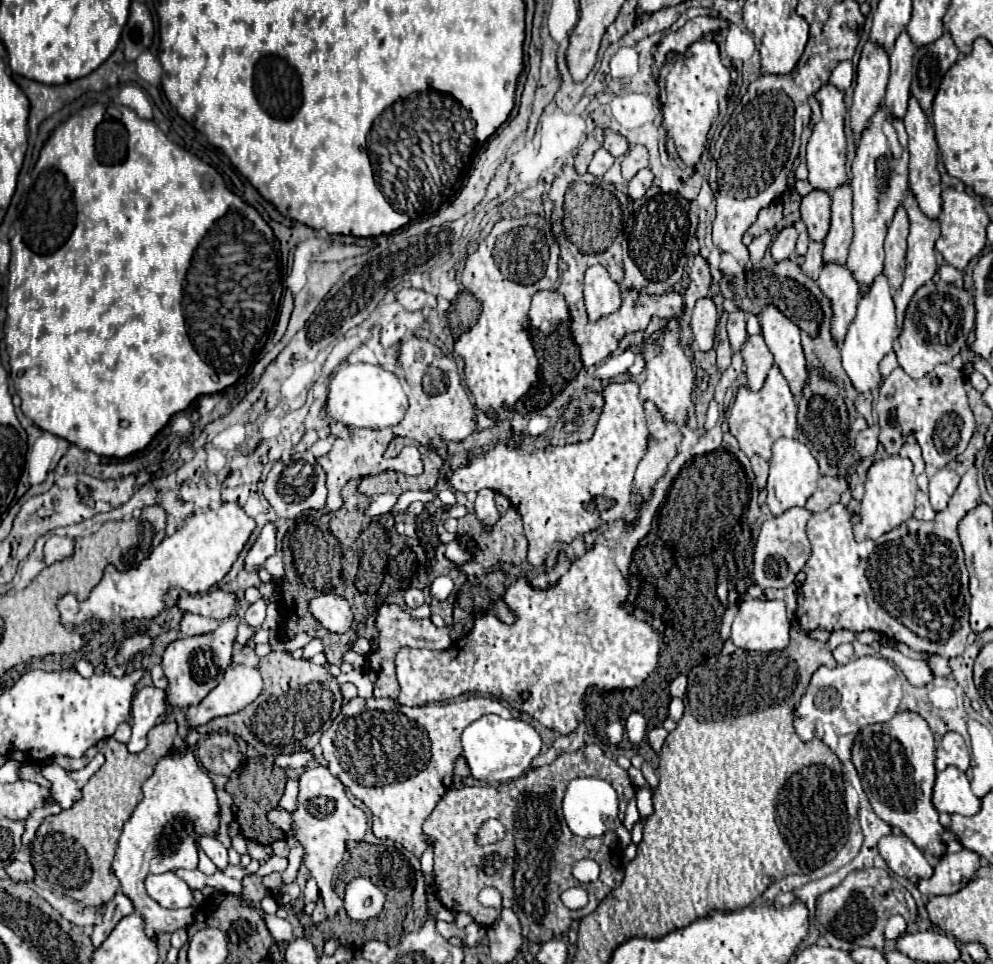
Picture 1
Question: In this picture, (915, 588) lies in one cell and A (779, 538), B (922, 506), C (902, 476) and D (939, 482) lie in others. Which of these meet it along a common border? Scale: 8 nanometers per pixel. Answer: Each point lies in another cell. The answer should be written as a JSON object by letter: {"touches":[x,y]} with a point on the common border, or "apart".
{"A":{"touches":[808,541]},"B":{"touches":[925,520]},"C":{"touches":[879,535]},"D":{"touches":[951,496]}}

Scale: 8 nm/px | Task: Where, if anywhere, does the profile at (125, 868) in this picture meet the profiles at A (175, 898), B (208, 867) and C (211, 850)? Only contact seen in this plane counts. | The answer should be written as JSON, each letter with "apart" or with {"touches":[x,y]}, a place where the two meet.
{"A":{"touches":[157,901]},"B":{"touches":[198,857]},"C":{"touches":[207,834]}}

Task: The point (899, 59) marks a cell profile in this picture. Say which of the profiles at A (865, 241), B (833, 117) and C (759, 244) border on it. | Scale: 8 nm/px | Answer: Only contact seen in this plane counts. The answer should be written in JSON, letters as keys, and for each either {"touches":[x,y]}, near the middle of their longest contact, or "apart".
{"A":{"touches":[889,113]},"B":"apart","C":"apart"}

